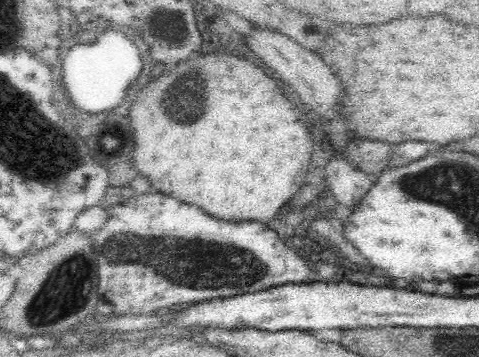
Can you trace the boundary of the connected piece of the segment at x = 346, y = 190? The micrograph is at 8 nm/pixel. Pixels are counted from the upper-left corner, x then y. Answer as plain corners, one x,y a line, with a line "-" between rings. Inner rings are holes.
343,153
328,162
325,180
337,204
344,204
350,211
355,210
375,183
374,177
350,164

